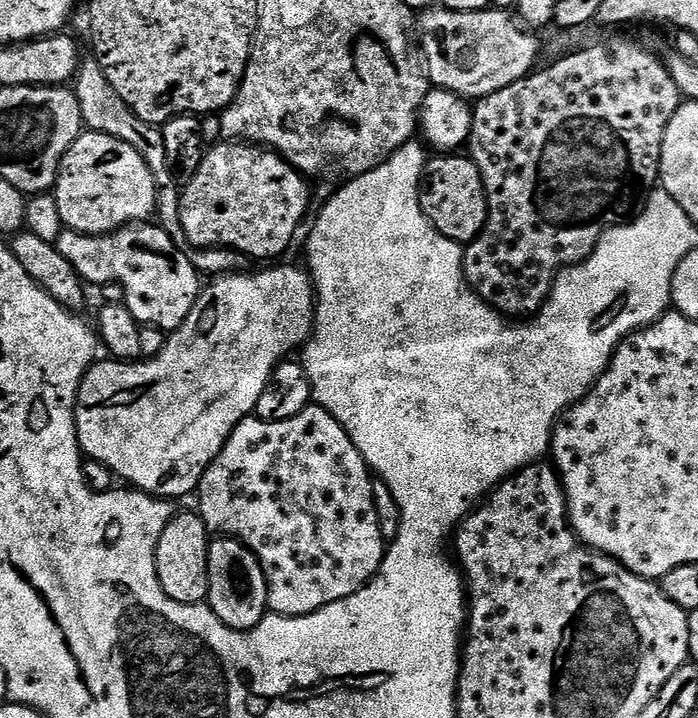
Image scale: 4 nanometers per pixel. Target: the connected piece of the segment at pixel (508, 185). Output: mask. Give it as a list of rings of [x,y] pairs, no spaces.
[[[608,40],[605,44],[596,44],[593,48],[572,52],[569,56],[554,61],[549,68],[542,68],[506,86],[503,92],[493,97],[484,96],[475,101],[471,109],[472,129],[466,143],[467,155],[476,163],[482,174],[488,199],[488,221],[482,231],[476,235],[476,239],[464,248],[464,279],[468,281],[472,291],[480,295],[485,304],[489,304],[491,308],[508,318],[535,316],[547,302],[557,272],[580,264],[594,251],[601,234],[627,221],[637,211],[645,195],[644,188],[651,189],[653,187],[651,184],[657,183],[660,175],[659,160],[663,135],[666,133],[667,124],[682,103],[678,86],[674,86],[674,78],[670,78],[663,59],[659,55],[656,57],[654,53],[647,52],[642,45],[631,44],[628,40]]]

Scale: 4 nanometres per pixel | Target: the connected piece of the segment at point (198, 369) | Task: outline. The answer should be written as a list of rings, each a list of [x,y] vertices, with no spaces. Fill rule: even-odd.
[[[280,264],[277,268],[264,266],[261,272],[249,270],[246,272],[234,272],[217,276],[211,281],[212,284],[201,291],[196,305],[190,310],[186,322],[177,328],[165,339],[164,348],[156,356],[140,358],[135,362],[105,358],[106,360],[93,363],[88,373],[82,378],[80,389],[76,395],[76,433],[80,443],[80,451],[87,459],[97,460],[106,465],[112,472],[113,477],[120,476],[125,485],[131,486],[141,492],[151,492],[165,498],[177,498],[176,496],[188,496],[197,491],[200,479],[206,474],[210,462],[218,458],[222,446],[230,438],[230,434],[241,424],[249,419],[256,411],[258,398],[262,398],[262,390],[266,390],[266,382],[274,374],[276,367],[293,355],[292,351],[303,349],[316,322],[316,294],[311,275],[303,267],[295,268],[292,264]]]

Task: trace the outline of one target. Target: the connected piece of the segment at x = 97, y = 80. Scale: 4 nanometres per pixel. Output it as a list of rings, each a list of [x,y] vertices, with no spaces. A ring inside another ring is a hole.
[[[88,58],[81,63],[80,70],[76,73],[74,91],[80,103],[81,121],[91,131],[110,134],[114,138],[134,146],[134,150],[138,150],[138,154],[142,154],[142,158],[148,163],[156,179],[158,203],[155,215],[160,216],[159,227],[163,228],[166,234],[170,234],[170,238],[178,247],[187,249],[189,242],[180,225],[180,192],[173,187],[172,172],[168,169],[166,158],[166,142],[162,142],[160,128],[157,125],[142,122],[142,118],[138,118],[138,114],[134,114],[134,110],[130,110],[130,106],[126,106],[126,102],[122,102],[122,98],[118,98],[118,90],[114,90],[114,86],[110,86],[110,82],[106,82],[106,74],[102,74],[100,65],[96,63],[95,59]]]

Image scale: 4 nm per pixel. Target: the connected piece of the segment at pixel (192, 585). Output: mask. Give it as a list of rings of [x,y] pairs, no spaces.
[[[177,511],[156,547],[156,569],[162,590],[174,602],[203,604],[208,599],[208,546],[210,533],[204,520],[195,511]]]

